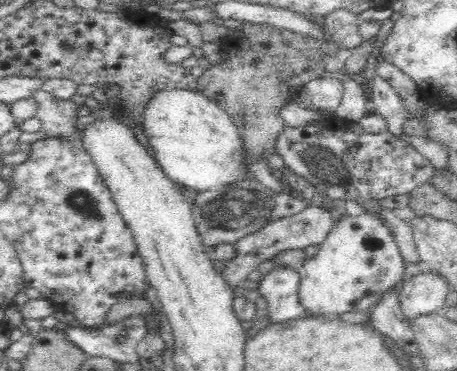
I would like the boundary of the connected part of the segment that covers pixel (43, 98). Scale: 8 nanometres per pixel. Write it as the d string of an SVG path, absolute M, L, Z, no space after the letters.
M38 88L29 96L35 102L35 117L41 120L40 132L28 134L30 140L40 138L60 137L72 140L74 133L80 137L80 129L76 128L77 106L72 99L59 99Z

